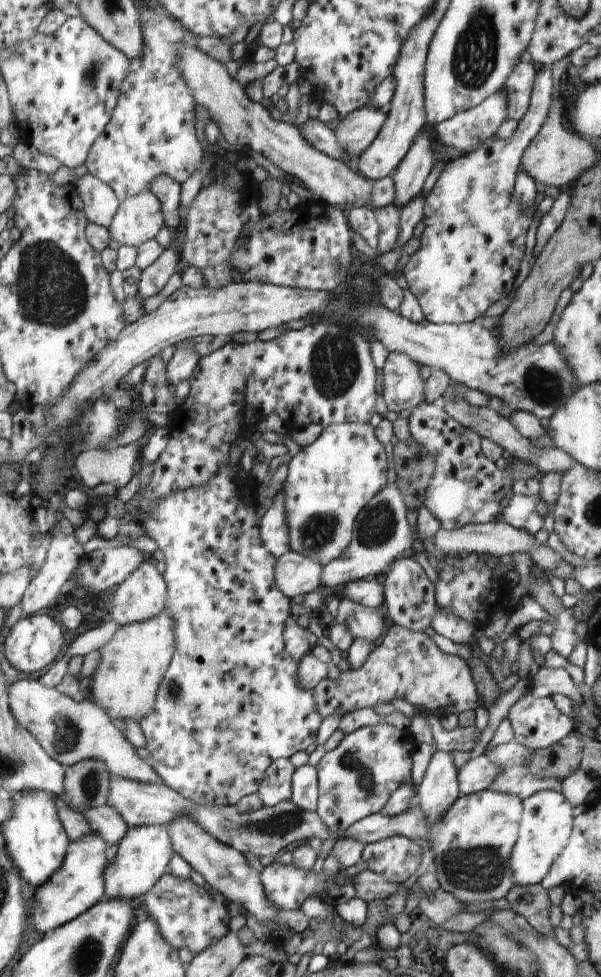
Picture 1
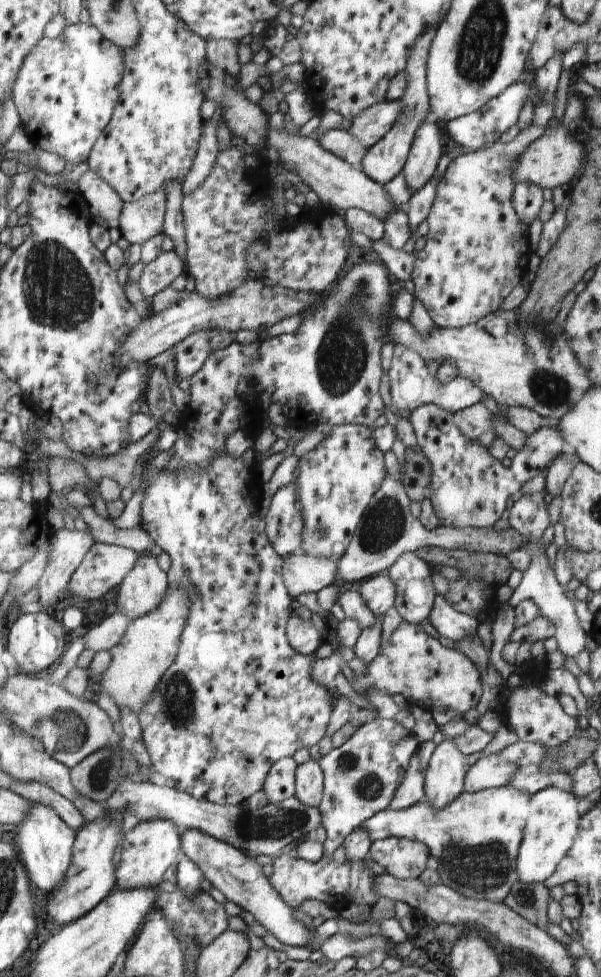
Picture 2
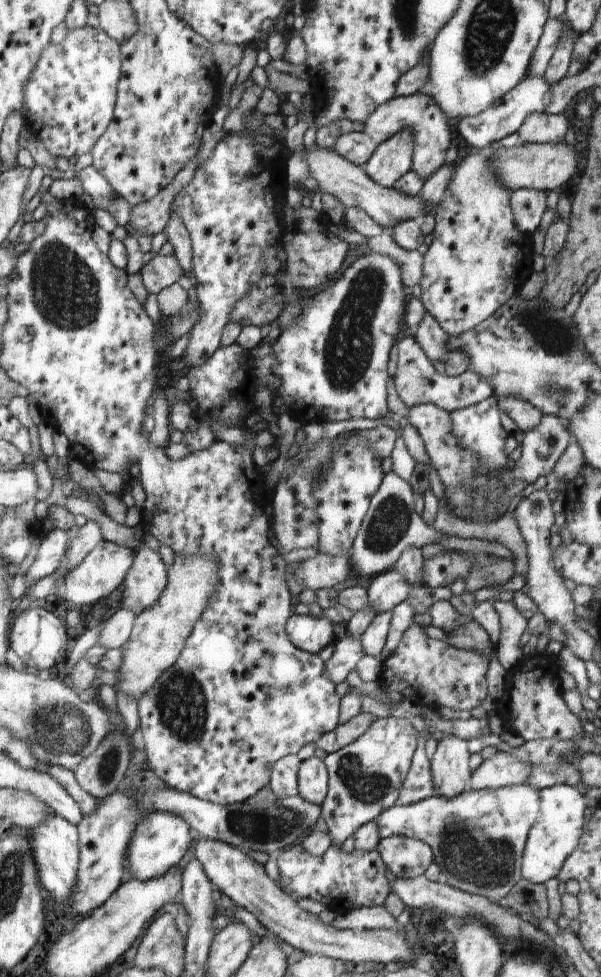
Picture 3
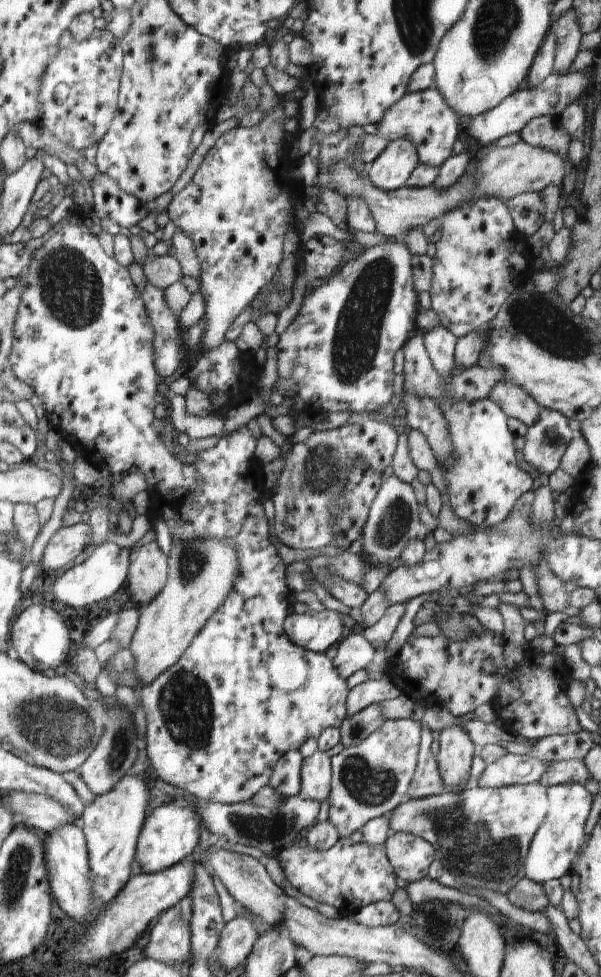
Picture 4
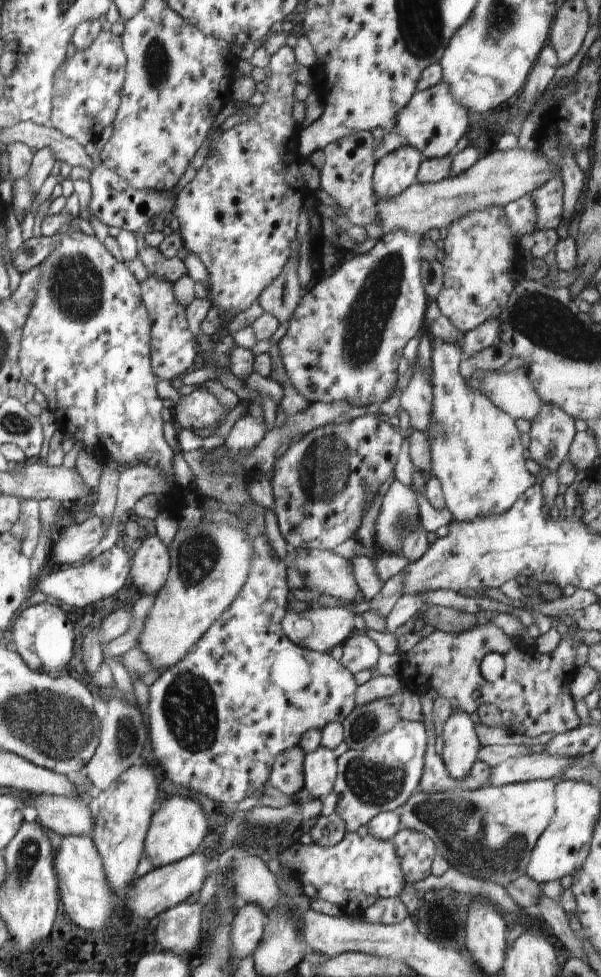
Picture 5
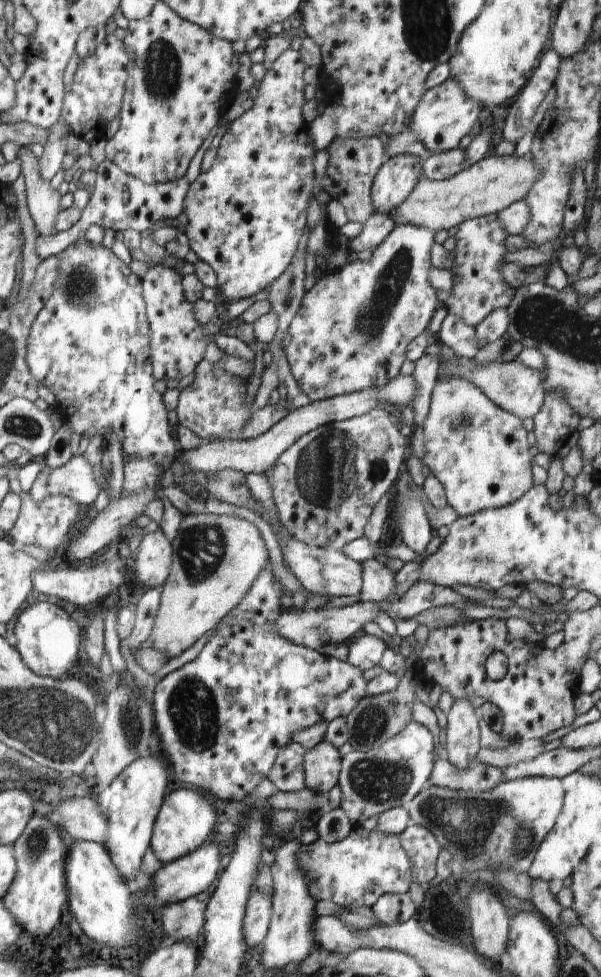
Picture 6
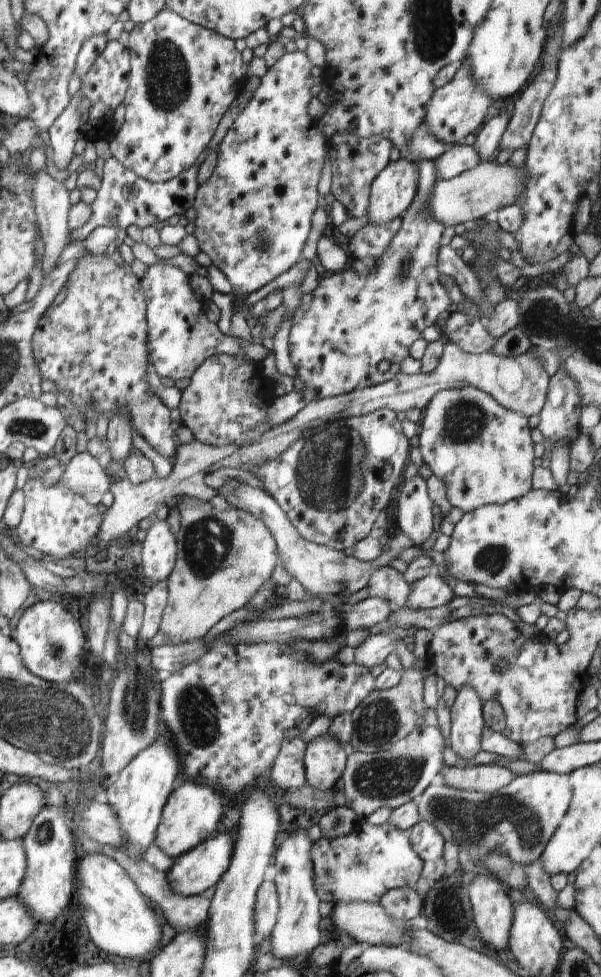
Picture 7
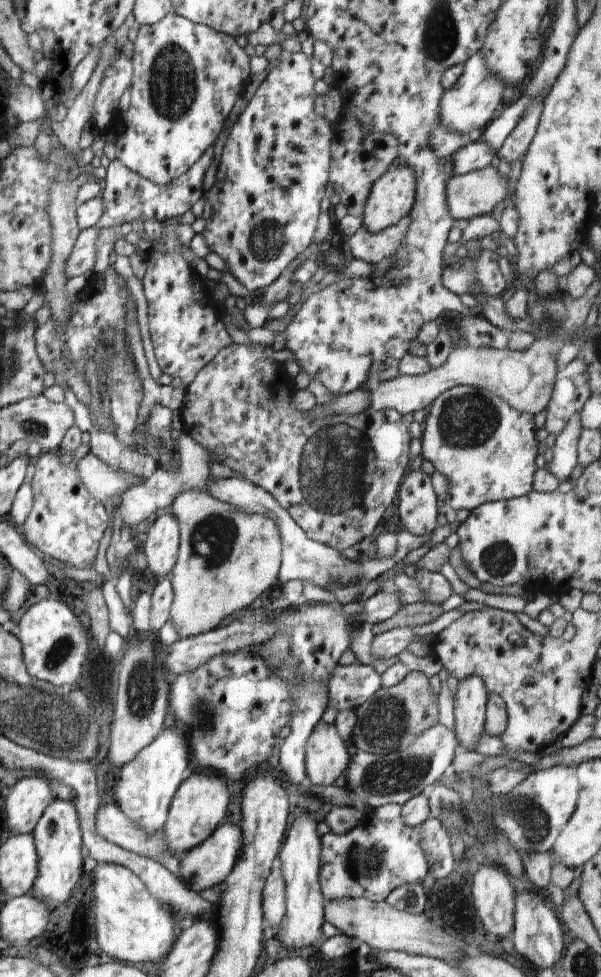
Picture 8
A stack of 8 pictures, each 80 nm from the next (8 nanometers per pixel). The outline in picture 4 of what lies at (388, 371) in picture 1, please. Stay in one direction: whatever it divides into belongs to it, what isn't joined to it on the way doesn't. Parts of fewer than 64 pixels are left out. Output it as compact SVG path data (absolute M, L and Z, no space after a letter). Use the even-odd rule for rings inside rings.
M417 332L412 335L407 345L404 345L404 375L403 390L413 397L428 397L434 399L439 406L445 403L457 403L460 401L474 402L488 399L492 387L505 378L505 370L500 367L482 368L480 365L471 366L453 378L443 379L432 366L425 344L423 343L424 332Z

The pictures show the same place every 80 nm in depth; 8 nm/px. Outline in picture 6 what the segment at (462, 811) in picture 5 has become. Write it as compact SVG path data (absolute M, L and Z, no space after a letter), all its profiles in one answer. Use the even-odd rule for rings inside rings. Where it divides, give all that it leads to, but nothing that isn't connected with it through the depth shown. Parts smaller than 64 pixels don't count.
M528 777L513 781L502 781L492 790L483 793L470 794L454 789L431 785L423 786L423 790L406 804L410 822L427 828L432 833L442 849L455 852L464 860L464 872L474 870L512 869L514 872L526 875L533 863L538 847L544 837L551 832L563 807L564 787L561 779L546 777Z

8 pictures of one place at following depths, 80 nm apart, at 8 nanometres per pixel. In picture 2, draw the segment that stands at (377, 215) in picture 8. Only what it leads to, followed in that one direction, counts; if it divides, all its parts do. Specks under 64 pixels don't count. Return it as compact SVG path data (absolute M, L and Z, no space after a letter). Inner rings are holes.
M430 25L423 32L424 38L420 38L420 42L416 42L416 54L412 54L412 66L408 66L408 70L403 70L406 75L405 89L399 98L403 113L400 113L399 119L396 119L395 123L392 124L390 132L386 133L380 141L376 141L374 145L371 145L362 159L366 176L369 176L382 186L403 172L407 158L410 156L411 149L414 146L419 126L423 124L424 119L430 112L426 80L427 58L437 28L438 25Z

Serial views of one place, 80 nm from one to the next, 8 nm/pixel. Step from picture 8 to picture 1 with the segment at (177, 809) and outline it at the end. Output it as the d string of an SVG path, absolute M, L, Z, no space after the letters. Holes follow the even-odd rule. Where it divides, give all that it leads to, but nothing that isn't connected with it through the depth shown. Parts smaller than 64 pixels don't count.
M167 825L154 827L130 827L118 843L118 851L112 862L106 868L106 881L104 881L103 898L120 899L123 901L138 902L146 893L158 884L164 868L174 856L174 847L171 837L167 833Z

